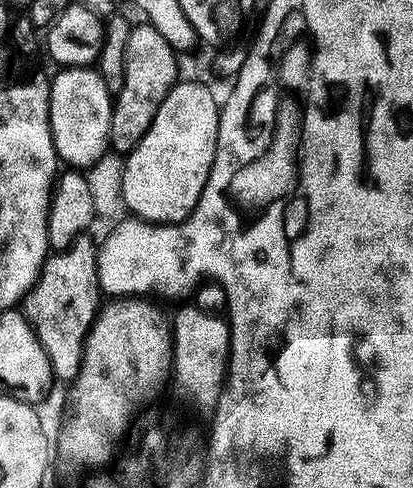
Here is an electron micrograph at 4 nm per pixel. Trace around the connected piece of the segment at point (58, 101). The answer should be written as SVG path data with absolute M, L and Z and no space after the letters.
M61 67L60 72L53 80L50 80L48 90L48 109L50 110L50 130L52 131L52 141L56 147L57 157L64 160L69 169L89 170L104 155L109 155L110 141L110 122L112 121L112 105L114 103L113 93L106 90L104 77L100 75L95 67L87 68L66 68Z

